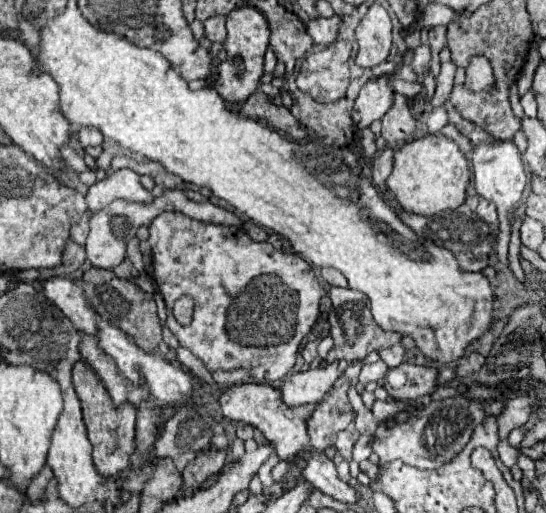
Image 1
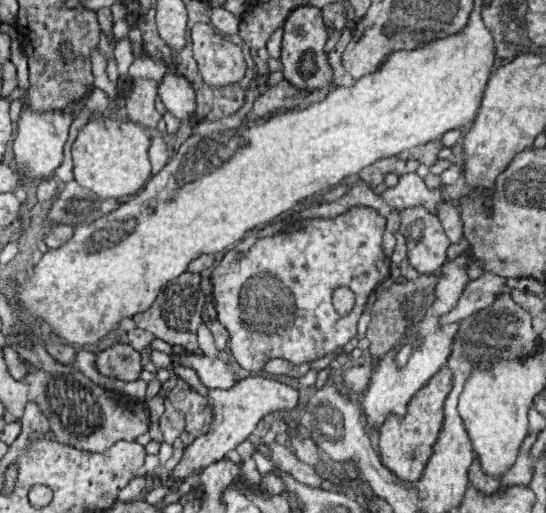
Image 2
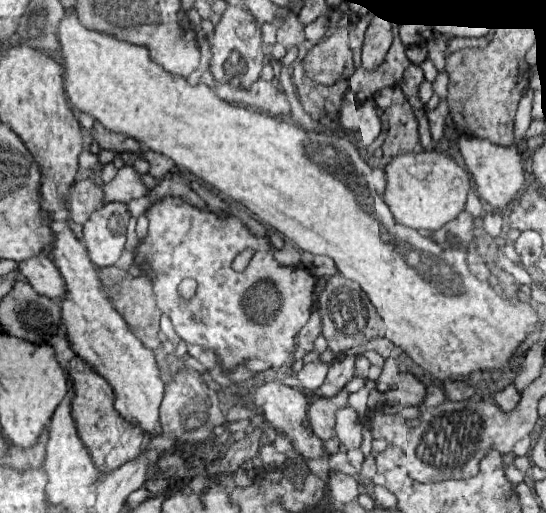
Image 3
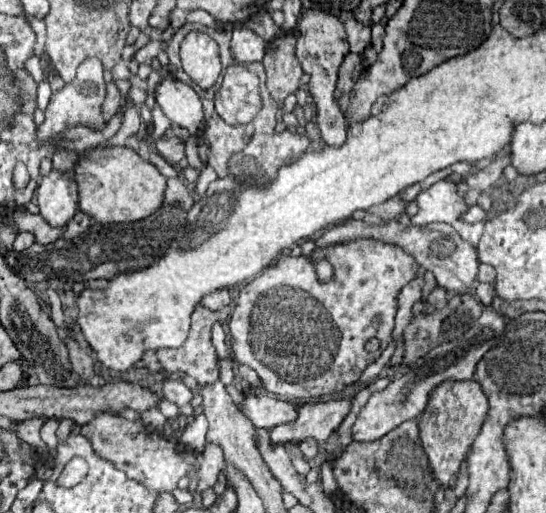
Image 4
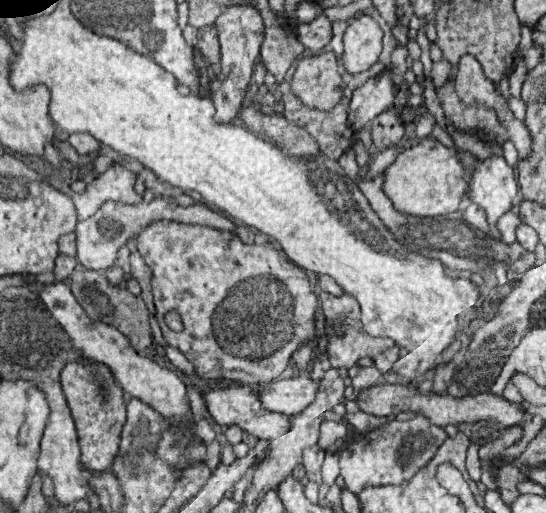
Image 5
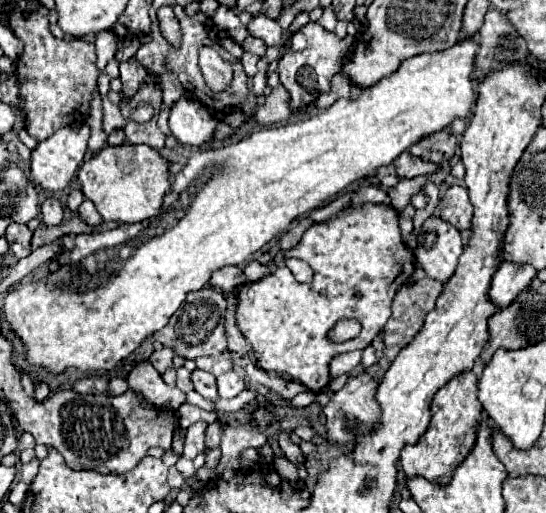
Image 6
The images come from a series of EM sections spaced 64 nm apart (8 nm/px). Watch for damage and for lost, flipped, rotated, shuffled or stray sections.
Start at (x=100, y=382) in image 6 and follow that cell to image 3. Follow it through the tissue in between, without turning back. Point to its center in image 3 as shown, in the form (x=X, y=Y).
(x=456, y=391)

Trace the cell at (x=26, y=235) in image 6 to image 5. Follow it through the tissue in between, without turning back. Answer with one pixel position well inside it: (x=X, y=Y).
(x=525, y=236)

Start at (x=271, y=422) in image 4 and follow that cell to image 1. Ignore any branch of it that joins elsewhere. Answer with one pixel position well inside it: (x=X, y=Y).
(x=306, y=387)

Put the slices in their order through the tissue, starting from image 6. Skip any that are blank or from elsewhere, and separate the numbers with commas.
6, 3, 2, 1, 5, 4

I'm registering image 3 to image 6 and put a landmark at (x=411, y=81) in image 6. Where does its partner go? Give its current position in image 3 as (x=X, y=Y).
(x=133, y=71)

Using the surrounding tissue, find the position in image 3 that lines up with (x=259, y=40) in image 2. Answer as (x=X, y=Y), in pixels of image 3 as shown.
(x=285, y=40)

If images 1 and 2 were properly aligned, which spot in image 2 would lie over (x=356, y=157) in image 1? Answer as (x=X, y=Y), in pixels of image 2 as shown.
(x=183, y=142)

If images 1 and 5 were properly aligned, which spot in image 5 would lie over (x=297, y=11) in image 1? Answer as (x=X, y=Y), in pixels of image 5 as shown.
(x=288, y=17)

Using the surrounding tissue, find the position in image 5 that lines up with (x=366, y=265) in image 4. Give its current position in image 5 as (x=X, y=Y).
(x=185, y=245)

